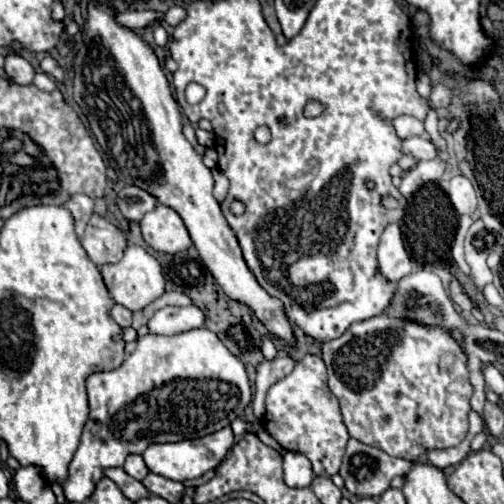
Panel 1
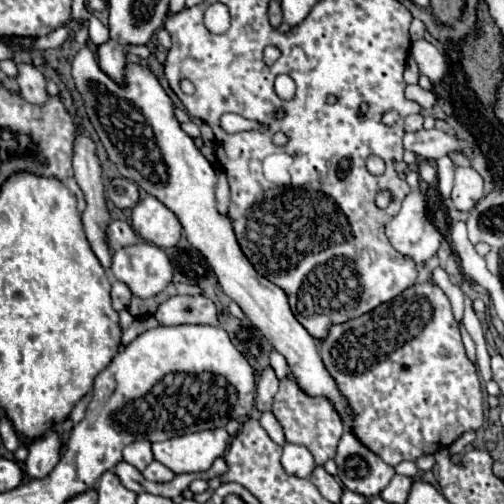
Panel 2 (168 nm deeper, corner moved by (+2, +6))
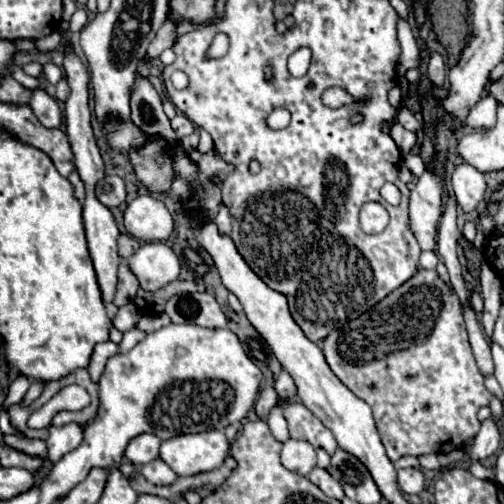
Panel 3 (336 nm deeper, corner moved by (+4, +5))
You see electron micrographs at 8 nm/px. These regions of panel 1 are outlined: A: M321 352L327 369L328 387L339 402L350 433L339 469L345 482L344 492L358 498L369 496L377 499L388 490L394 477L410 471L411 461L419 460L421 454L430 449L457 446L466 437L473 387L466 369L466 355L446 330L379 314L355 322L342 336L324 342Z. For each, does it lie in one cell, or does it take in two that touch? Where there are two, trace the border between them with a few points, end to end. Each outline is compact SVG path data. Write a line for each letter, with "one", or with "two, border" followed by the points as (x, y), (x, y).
A: two, border (350, 437), (355, 437), (369, 445), (378, 447), (389, 455), (402, 457), (410, 461)

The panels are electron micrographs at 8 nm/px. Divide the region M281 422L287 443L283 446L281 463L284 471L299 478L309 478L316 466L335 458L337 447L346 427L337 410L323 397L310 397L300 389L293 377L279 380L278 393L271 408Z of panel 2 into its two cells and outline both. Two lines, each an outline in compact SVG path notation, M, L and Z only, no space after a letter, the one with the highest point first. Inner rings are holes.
M289 376L279 380L271 412L281 422L287 443L306 446L317 466L323 466L329 459L335 458L340 437L346 427L338 411L334 410L334 406L326 398L306 395L293 377Z
M286 443L281 454L281 463L284 471L299 478L309 478L316 462L310 450L302 444Z

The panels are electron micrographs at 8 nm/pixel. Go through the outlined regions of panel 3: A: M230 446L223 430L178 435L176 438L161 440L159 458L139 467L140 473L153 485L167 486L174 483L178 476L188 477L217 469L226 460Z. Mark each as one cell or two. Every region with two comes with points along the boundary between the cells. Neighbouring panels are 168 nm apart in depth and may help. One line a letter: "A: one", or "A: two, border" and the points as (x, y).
A: two, border (159, 458), (169, 466), (179, 475)

